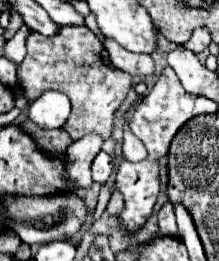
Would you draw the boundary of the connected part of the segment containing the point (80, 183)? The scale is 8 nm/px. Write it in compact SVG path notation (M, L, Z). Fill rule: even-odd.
M85 135L79 141L73 141L65 153L65 177L77 189L91 187L91 163L95 155L101 151L103 139L99 135Z

